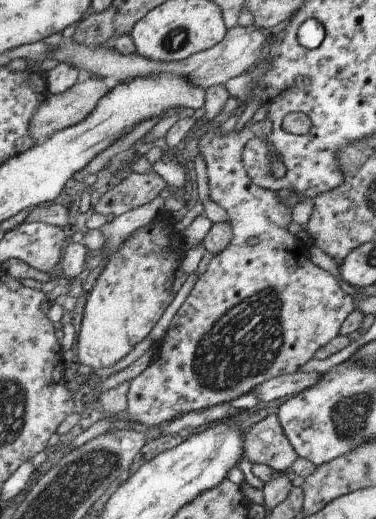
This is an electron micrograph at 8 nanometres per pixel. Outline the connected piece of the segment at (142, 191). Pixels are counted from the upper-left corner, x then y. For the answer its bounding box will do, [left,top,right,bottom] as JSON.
[94,171,166,217]

